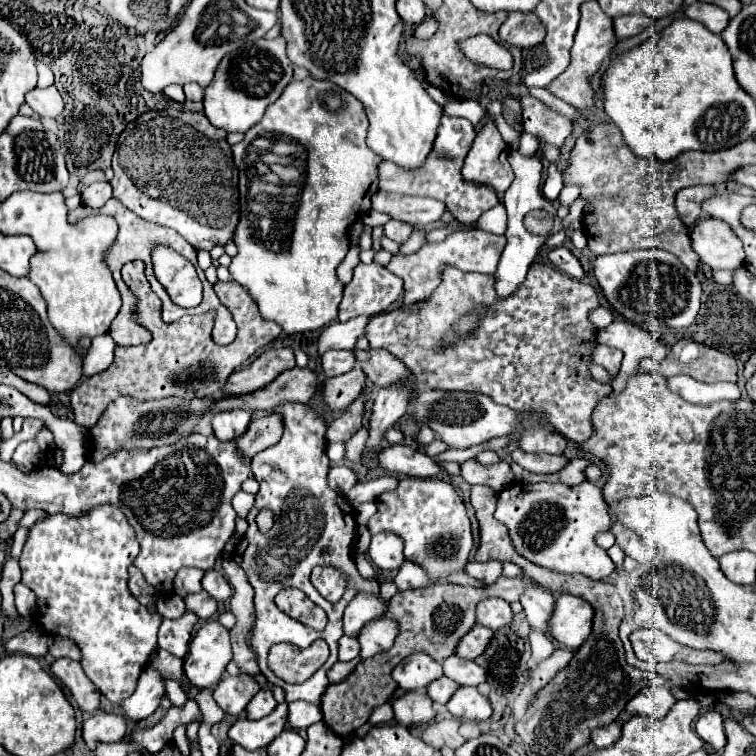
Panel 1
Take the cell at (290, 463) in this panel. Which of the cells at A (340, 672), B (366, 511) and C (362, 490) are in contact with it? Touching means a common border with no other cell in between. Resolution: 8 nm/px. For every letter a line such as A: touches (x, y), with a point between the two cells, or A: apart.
A: touches (327, 672)
B: touches (355, 518)
C: touches (348, 502)

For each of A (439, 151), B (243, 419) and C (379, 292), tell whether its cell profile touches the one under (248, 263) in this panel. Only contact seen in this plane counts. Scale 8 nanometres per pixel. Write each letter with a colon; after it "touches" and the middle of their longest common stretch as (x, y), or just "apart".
A: touches (377, 174)
B: apart
C: touches (339, 302)

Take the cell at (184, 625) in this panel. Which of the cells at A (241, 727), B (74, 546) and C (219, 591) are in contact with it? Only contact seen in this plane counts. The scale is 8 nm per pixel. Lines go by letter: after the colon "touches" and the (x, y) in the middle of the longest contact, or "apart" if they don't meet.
A: apart
B: touches (157, 632)
C: apart

